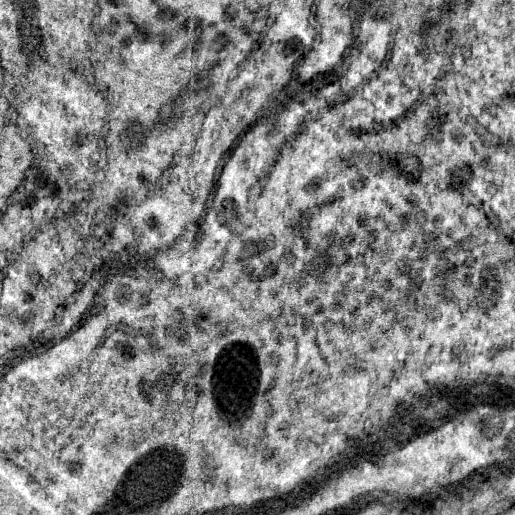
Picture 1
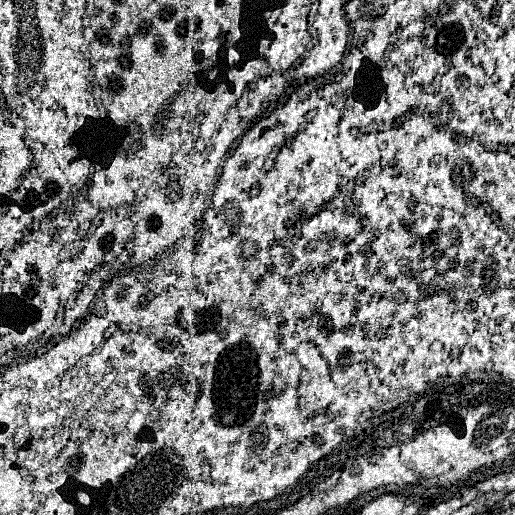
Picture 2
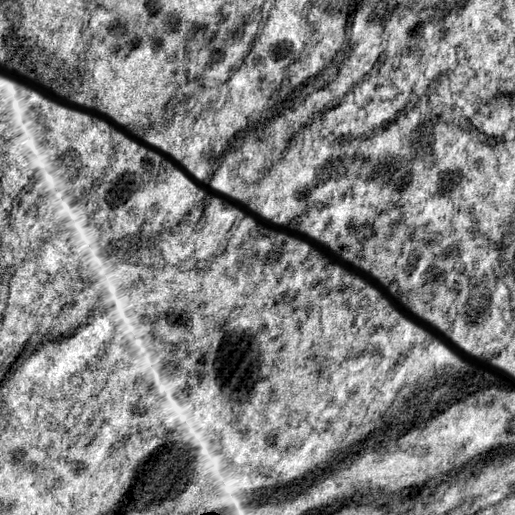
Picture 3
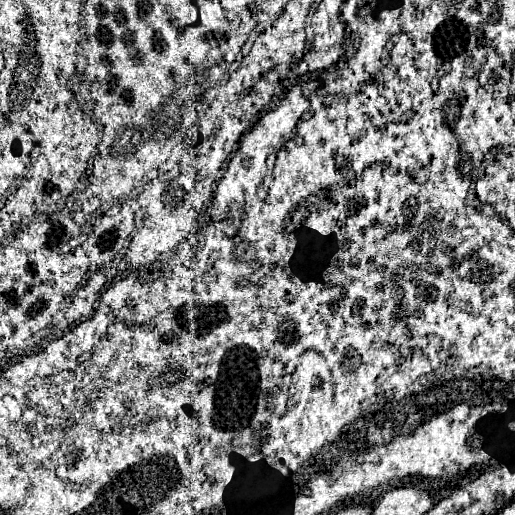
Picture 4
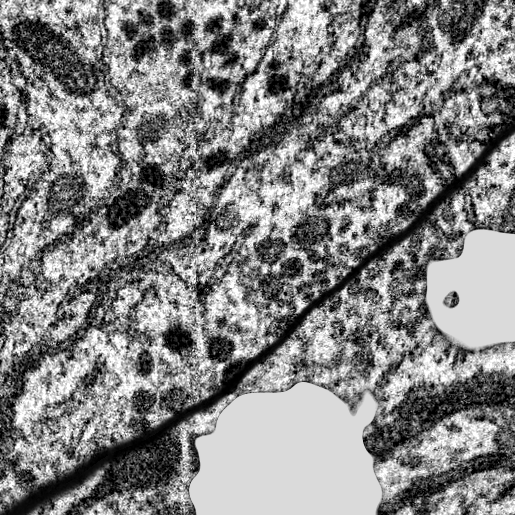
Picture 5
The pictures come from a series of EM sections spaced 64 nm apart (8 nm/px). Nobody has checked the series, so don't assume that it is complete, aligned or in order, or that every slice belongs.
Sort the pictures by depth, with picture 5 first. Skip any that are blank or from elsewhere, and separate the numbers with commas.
5, 3, 1, 2, 4

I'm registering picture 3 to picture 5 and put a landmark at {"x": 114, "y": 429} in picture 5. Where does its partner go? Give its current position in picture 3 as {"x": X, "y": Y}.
{"x": 111, "y": 411}

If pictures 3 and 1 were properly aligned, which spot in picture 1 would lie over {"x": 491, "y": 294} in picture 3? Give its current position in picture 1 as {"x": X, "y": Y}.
{"x": 502, "y": 287}

